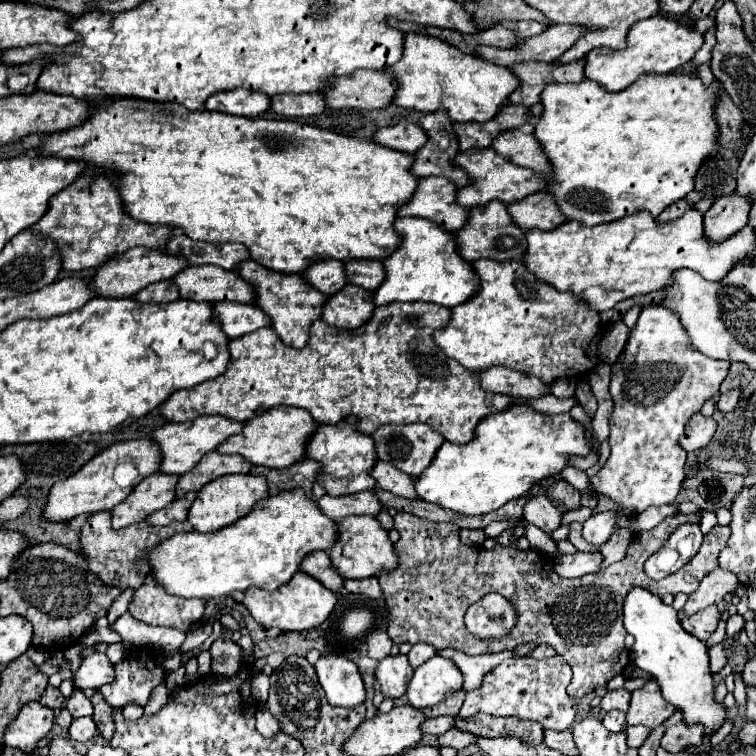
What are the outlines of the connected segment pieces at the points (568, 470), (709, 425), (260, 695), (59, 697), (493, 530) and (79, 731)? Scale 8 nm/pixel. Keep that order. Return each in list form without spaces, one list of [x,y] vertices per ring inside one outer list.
[[[568,466],[561,472],[561,478],[567,480],[570,484],[575,486],[580,492],[592,491],[588,475],[573,466]]]
[[[695,414],[695,424],[687,424],[683,436],[679,438],[681,448],[685,452],[697,452],[697,450],[705,448],[713,438],[715,428],[717,428],[717,422],[713,418]]]
[[[258,673],[253,677],[251,682],[251,692],[256,701],[265,703],[268,698],[269,688],[269,676]]]
[[[47,686],[39,702],[41,702],[43,706],[49,706],[49,708],[55,710],[55,708],[61,708],[61,706],[63,706],[63,700],[65,700],[65,698],[63,698],[63,694],[59,692],[59,688],[55,688],[55,686]]]
[[[513,520],[513,522],[493,522],[491,526],[487,526],[485,528],[485,534],[489,536],[489,538],[497,538],[503,530],[507,530],[507,528],[515,528],[515,526],[519,526],[523,520]]]
[[[87,716],[87,718],[73,720],[69,726],[69,734],[71,734],[71,738],[75,738],[79,742],[89,742],[95,736],[99,736],[99,730],[95,728],[95,722],[91,720],[91,716]]]

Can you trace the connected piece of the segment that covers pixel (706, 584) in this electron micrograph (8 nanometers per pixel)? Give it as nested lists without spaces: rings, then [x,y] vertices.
[[[717,568],[717,570],[709,572],[701,580],[699,588],[689,596],[689,600],[683,608],[683,614],[691,616],[701,608],[707,608],[711,604],[719,604],[725,598],[725,594],[733,592],[737,586],[739,586],[739,580],[733,572],[725,572],[723,568]]]

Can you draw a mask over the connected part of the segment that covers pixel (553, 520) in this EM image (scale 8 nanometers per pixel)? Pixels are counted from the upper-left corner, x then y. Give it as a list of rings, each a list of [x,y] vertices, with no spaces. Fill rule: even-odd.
[[[533,484],[529,492],[529,500],[523,506],[523,518],[535,526],[539,526],[545,532],[553,532],[561,524],[561,512],[551,504],[551,500],[545,496],[545,490],[541,484]]]

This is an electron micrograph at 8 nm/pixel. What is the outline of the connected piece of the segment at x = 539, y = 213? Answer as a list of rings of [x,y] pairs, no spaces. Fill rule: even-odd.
[[[535,192],[523,200],[517,200],[515,204],[509,204],[507,210],[513,222],[523,230],[531,230],[531,228],[551,230],[567,220],[557,210],[549,192]]]

